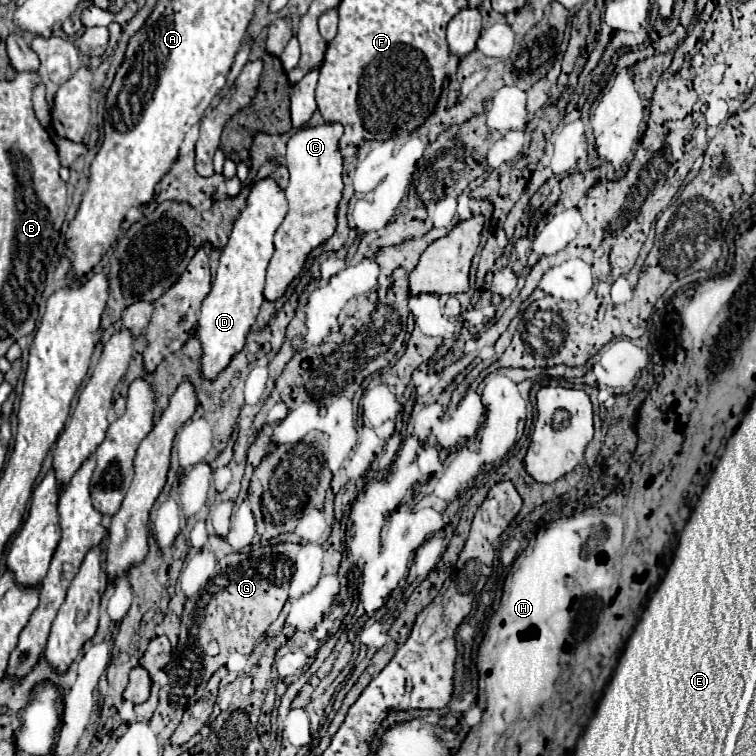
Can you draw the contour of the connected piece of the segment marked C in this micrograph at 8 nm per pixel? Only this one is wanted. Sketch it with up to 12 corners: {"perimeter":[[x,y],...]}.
{"perimeter":[[338,123],[288,141],[288,213],[264,299],[278,301],[336,231]]}

